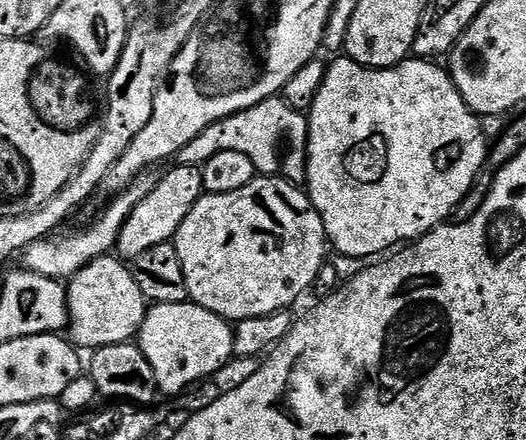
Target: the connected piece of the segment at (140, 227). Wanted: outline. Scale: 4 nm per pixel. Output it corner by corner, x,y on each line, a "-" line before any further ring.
175,165
172,171
165,172
163,176
160,174
155,188
132,209
125,225
121,225
117,244
118,258
133,261
141,257
141,253
153,249
153,245
172,242
175,234
179,232
181,221
189,217
193,205
197,205
197,201
202,199
204,194
203,172
199,167

